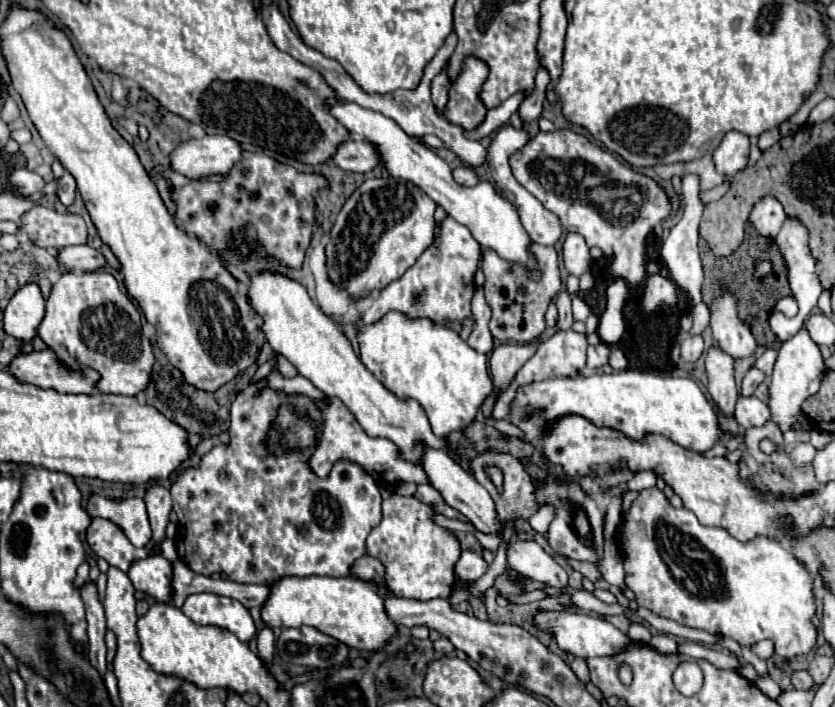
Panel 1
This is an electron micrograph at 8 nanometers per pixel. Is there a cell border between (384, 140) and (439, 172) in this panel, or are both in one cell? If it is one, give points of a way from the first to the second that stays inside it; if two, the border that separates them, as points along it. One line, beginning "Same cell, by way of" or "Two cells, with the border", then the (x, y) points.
Same cell, by way of (412, 143)

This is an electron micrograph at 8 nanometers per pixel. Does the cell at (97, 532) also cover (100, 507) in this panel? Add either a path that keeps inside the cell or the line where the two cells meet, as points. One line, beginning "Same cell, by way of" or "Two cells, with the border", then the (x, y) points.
Two cells, with the border (91, 518), (103, 517), (114, 521), (116, 525), (122, 528), (122, 531), (124, 531), (134, 547), (144, 548), (148, 545)

